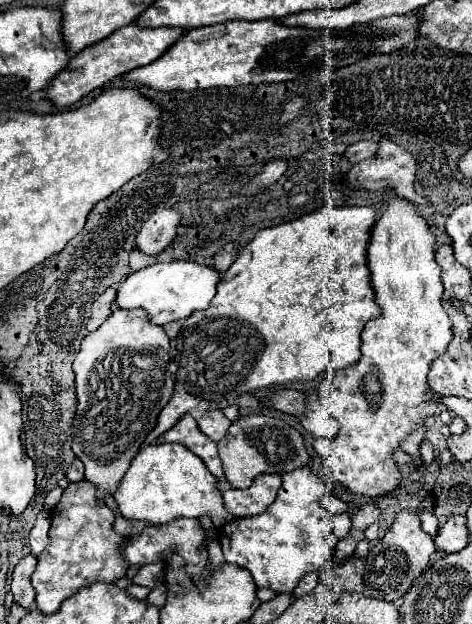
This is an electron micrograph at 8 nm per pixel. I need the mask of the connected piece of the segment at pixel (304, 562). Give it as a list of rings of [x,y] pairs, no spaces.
[[[308,466],[284,474],[282,488],[266,512],[222,526],[220,546],[226,562],[250,570],[258,588],[292,592],[304,574],[328,564],[335,553],[332,518],[322,506],[326,494],[328,486]]]

